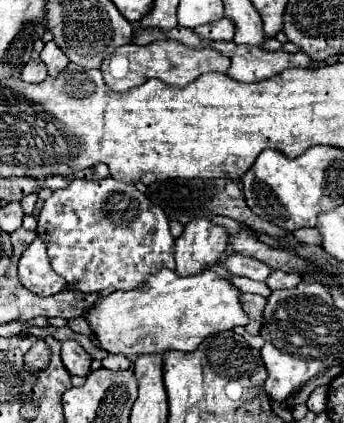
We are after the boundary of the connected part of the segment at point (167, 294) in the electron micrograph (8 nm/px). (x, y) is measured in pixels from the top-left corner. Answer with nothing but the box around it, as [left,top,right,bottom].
[86,269,248,357]

